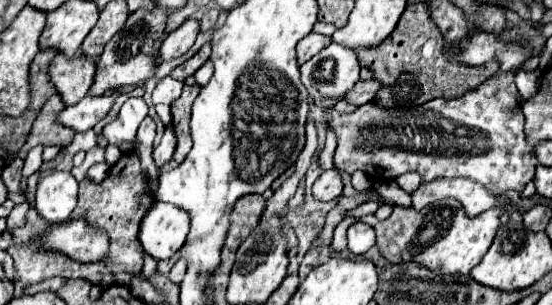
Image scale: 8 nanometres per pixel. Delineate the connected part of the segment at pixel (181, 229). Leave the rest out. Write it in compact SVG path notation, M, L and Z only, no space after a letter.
M157 201L143 217L139 241L147 255L155 261L171 259L185 243L189 231L189 217L171 203Z

